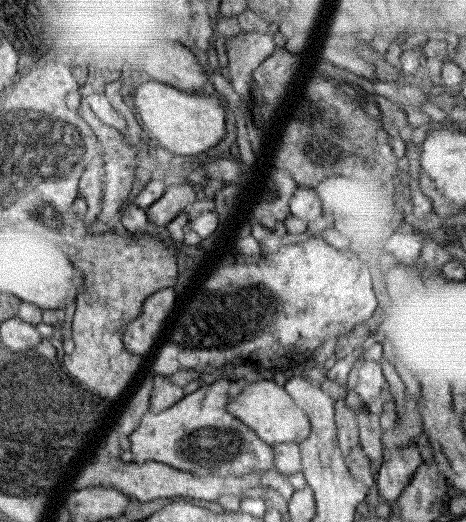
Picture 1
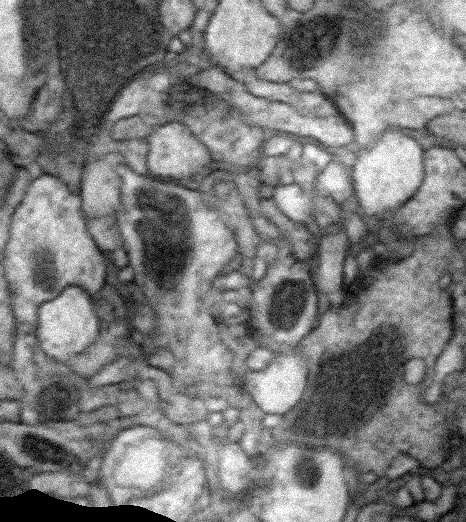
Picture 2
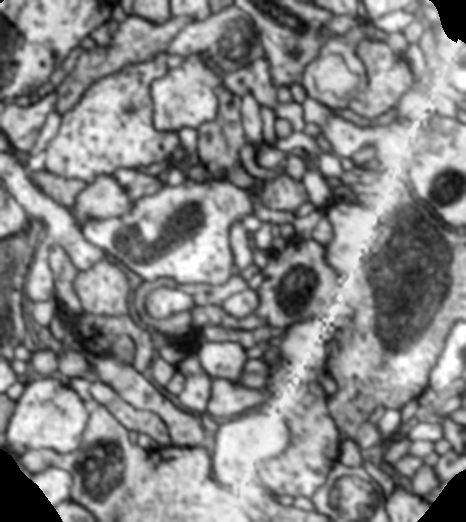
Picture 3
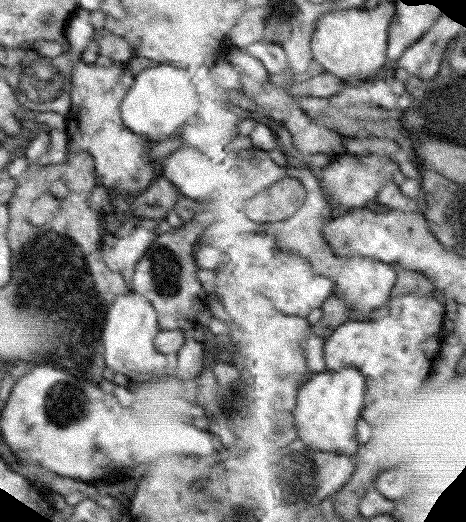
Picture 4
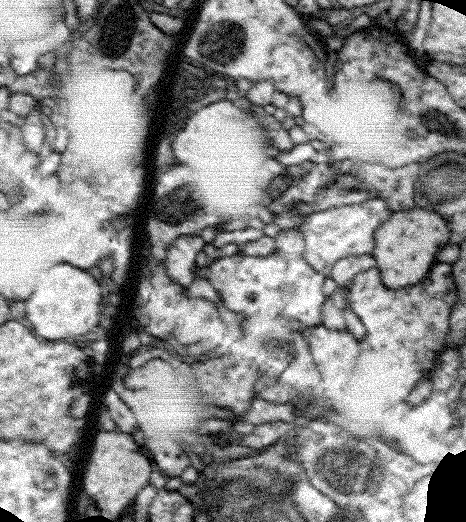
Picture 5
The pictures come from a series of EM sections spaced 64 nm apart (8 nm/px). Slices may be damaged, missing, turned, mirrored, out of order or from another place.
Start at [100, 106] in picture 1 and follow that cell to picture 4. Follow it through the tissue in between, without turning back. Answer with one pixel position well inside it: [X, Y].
[112, 6]

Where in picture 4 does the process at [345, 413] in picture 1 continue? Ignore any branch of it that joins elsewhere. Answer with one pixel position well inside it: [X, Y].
[372, 503]

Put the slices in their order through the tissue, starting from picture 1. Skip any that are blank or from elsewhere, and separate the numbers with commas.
1, 2, 3, 5, 4

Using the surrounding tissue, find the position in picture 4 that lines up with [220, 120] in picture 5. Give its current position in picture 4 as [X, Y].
[120, 353]

